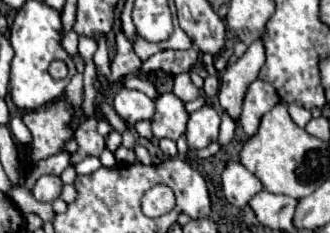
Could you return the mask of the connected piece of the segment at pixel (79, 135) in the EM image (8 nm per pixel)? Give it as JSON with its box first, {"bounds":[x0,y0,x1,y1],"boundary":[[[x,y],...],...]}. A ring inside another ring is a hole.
{"bounds":[74,118,104,160],"boundary":[[[90,118],[82,122],[74,132],[74,140],[78,142],[78,150],[80,150],[80,160],[88,154],[100,156],[100,152],[104,150],[104,138],[96,132],[96,122],[98,118]]]}

